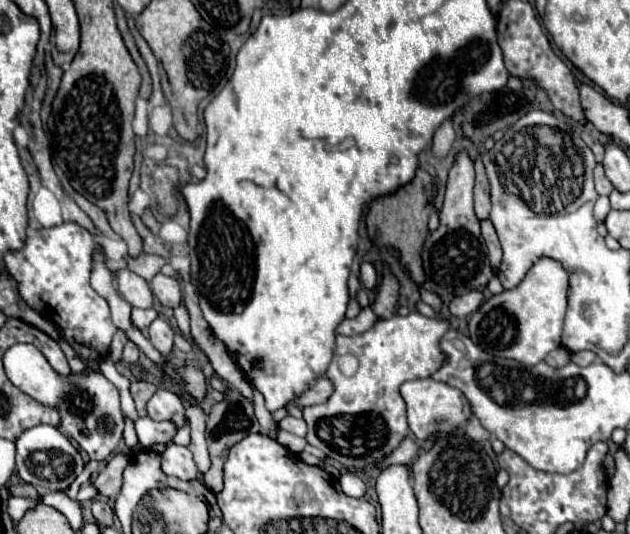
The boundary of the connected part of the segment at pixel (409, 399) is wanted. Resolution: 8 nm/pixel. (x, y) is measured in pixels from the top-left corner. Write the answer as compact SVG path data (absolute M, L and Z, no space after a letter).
M431 377L405 381L401 385L401 397L407 405L409 429L417 439L427 439L427 437L435 437L435 435L449 435L461 423L465 423L469 413L471 413L469 403L459 389L449 387L445 383L439 383L439 381L433 381Z

